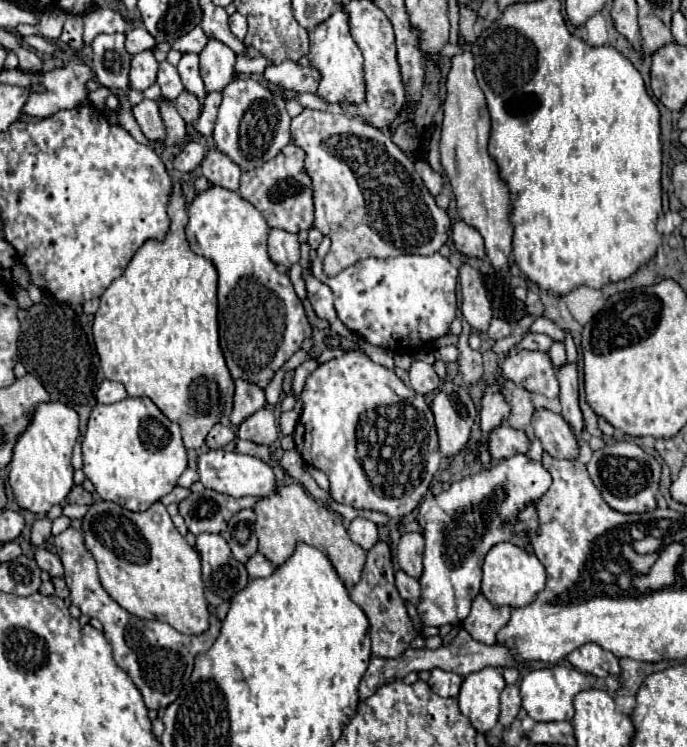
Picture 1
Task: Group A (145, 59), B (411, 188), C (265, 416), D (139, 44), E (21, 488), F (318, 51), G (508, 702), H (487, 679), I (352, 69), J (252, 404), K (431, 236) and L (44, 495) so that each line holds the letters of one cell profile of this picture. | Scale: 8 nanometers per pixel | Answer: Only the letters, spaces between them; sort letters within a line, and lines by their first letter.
A
B K
C
D
E L
F I
G
H
J

